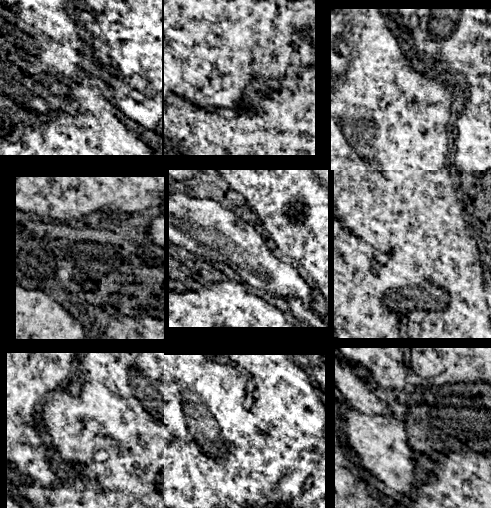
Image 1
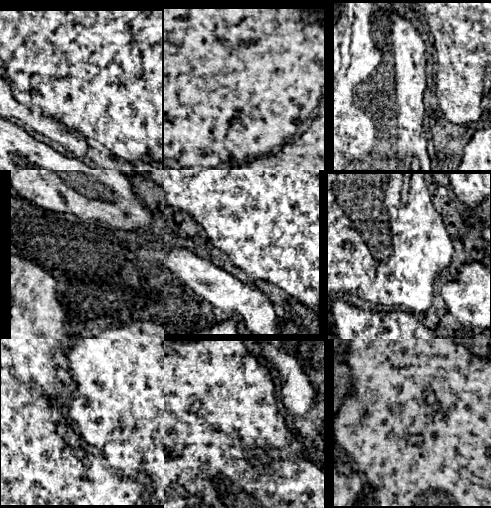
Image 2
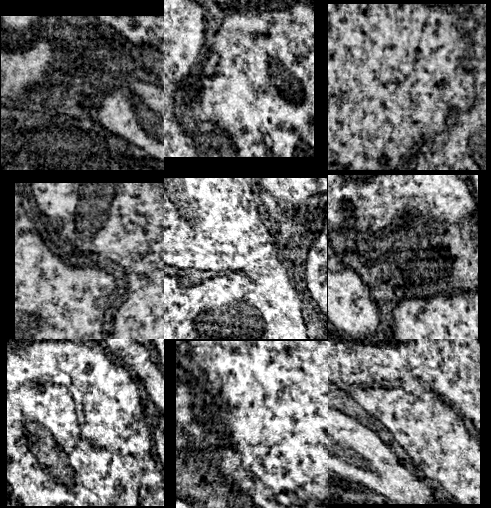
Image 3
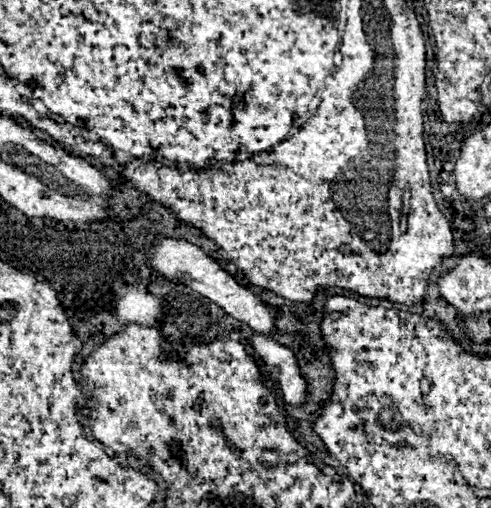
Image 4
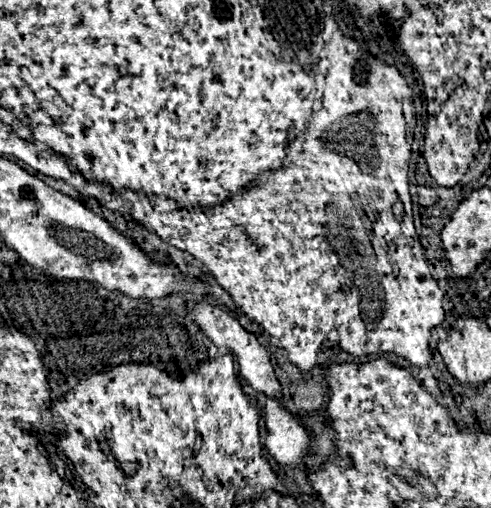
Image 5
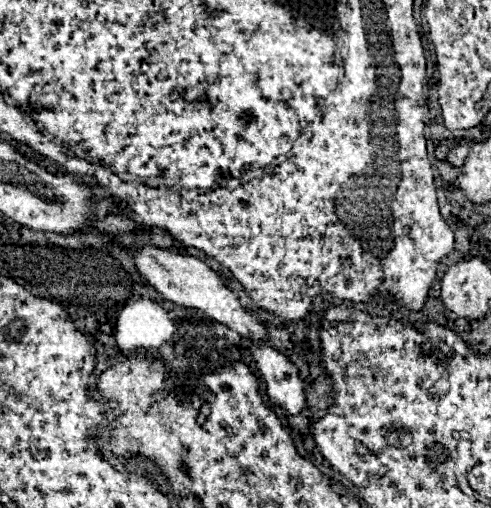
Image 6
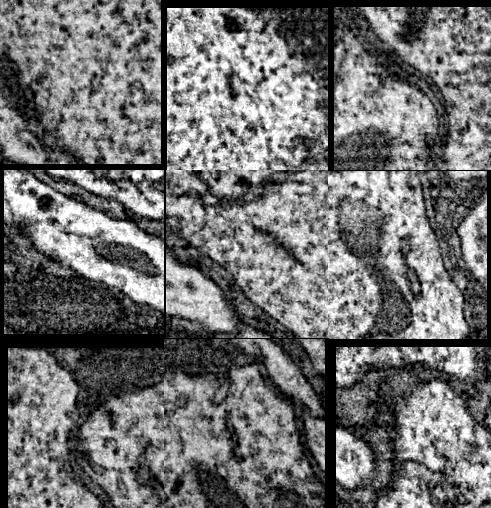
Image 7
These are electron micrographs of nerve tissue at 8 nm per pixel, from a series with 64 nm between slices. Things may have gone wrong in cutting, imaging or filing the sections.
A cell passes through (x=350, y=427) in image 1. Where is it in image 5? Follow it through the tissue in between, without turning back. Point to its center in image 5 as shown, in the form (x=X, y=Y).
(x=286, y=439)

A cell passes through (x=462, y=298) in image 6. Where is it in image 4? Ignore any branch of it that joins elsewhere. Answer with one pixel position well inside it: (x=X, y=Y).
(x=473, y=285)

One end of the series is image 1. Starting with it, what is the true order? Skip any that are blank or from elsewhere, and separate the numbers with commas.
1, 3, 7, 5, 2, 4, 6

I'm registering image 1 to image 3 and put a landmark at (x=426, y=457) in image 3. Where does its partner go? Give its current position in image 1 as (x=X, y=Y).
(x=288, y=237)

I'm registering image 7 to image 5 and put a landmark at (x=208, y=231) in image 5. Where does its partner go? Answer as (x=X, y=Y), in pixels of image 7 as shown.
(x=232, y=236)

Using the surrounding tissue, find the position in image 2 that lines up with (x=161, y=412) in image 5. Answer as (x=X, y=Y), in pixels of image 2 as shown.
(x=166, y=367)

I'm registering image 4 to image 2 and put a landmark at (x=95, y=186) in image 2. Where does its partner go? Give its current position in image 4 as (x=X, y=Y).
(x=86, y=192)

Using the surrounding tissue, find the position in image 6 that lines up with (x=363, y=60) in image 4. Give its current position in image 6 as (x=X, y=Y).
(x=365, y=75)

